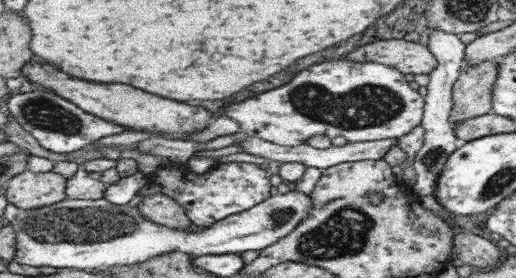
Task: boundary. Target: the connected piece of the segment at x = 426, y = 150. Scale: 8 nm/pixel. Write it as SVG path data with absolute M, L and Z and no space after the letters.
M429 29L429 39L427 48L436 58L436 67L428 73L428 82L425 86L424 116L420 119L420 124L424 127L424 143L417 151L412 168L415 172L413 181L413 194L415 196L432 196L435 191L435 181L443 169L447 156L454 151L457 138L452 130L452 123L449 123L448 115L451 105L451 90L453 82L457 79L460 65L463 63L464 44L455 35L445 33L441 29Z

